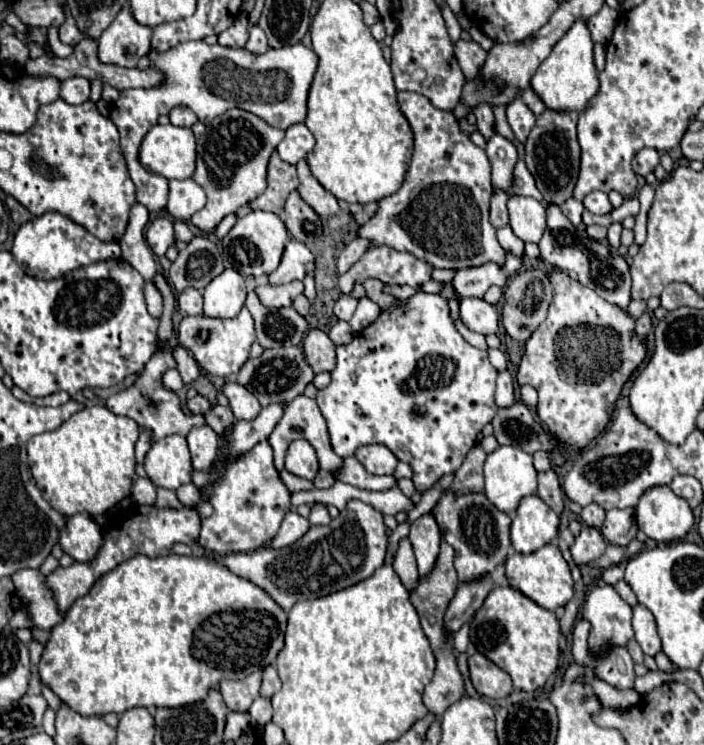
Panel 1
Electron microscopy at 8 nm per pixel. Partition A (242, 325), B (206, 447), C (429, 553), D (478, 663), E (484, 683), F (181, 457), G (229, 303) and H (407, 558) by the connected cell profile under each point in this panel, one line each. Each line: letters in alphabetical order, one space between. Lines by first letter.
A
B
C
D E
F
G
H

